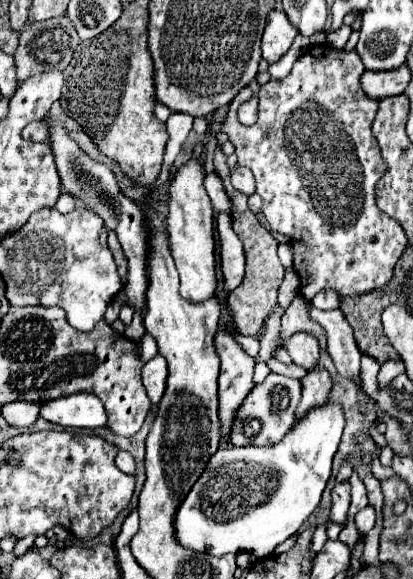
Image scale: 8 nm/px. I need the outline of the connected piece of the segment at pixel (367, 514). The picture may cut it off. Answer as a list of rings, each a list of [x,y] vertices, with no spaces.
[[[371,506],[363,508],[363,510],[355,516],[355,526],[357,526],[357,530],[359,530],[361,536],[365,536],[365,534],[373,528],[373,524],[375,524],[375,510],[373,510]]]

